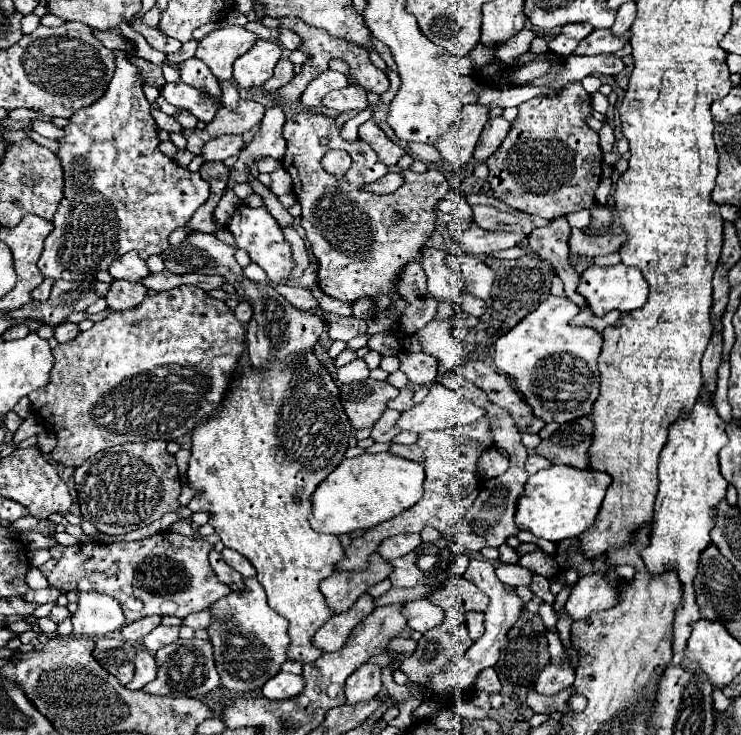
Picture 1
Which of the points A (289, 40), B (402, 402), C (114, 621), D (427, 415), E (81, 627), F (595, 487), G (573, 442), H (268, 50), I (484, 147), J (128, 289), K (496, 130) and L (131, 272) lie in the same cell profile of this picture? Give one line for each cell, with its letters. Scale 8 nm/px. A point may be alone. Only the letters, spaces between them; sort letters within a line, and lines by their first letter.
A
B
C E
D
F
G
H
I K
J
L

